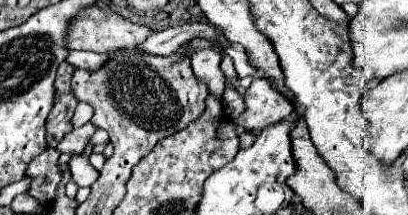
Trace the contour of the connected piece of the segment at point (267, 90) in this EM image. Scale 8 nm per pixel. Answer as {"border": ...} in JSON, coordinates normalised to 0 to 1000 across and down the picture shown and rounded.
{"border":[[[627,358],[613,414],[603,414],[598,498],[598,526],[583,535],[574,572],[598,609],[618,609],[623,628],[632,628],[647,591],[721,535],[721,488],[701,451],[681,442],[681,423],[672,423],[642,358]]]}

